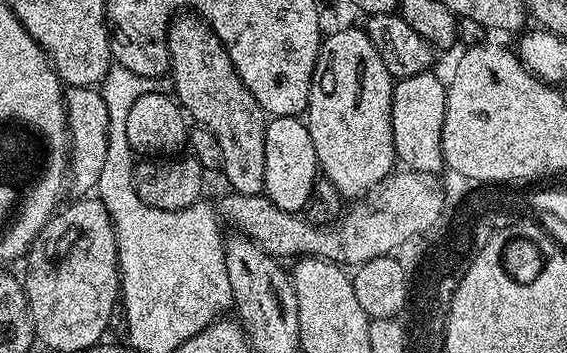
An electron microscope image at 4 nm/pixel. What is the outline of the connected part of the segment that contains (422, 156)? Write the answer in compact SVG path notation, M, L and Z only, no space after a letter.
M427 70L415 76L403 76L394 85L392 94L392 138L394 155L412 172L438 174L443 171L442 131L446 109L444 80Z

